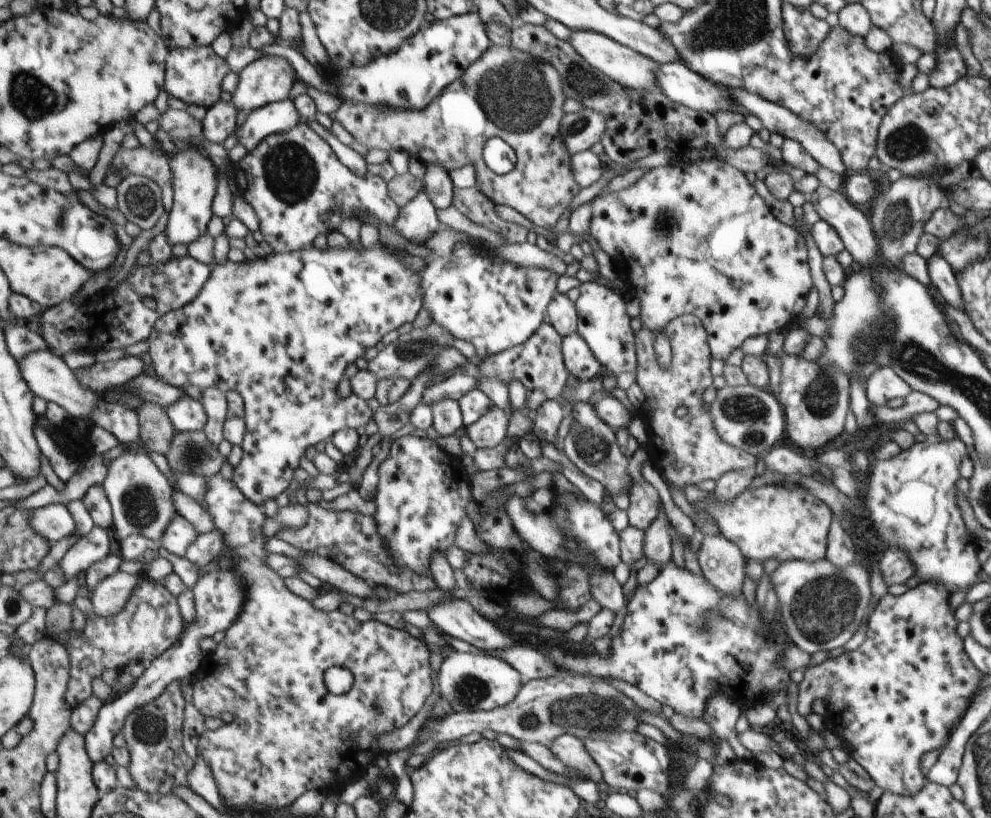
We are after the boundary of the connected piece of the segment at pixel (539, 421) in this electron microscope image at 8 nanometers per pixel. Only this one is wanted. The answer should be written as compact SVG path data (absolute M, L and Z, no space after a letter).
M557 399L545 400L534 413L533 434L545 445L550 446L556 440L556 431L566 416L566 410Z

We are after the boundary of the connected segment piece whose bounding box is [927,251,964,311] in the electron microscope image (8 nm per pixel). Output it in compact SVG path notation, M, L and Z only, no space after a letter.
M936 251L928 260L927 268L932 287L936 290L936 295L948 306L956 310L964 311L962 293L956 280L953 268L950 268L948 260L942 258Z

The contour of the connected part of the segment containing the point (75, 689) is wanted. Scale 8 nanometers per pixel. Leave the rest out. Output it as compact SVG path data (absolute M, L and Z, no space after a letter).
M145 580L138 586L138 590L134 592L136 596L132 596L130 604L126 606L124 612L106 618L94 612L87 618L87 625L83 632L72 630L72 638L66 644L72 656L72 680L70 680L70 690L68 690L68 706L75 709L89 698L95 695L95 684L98 678L104 676L106 670L116 670L122 666L130 665L132 661L144 662L151 664L161 657L162 654L168 652L173 646L178 644L178 640L184 634L186 622L184 622L184 614L180 612L180 600L178 596L174 596L160 580Z

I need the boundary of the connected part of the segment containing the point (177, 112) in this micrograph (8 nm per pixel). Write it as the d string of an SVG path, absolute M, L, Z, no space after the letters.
M171 108L164 113L160 126L165 129L172 140L204 139L206 136L206 124L203 120L197 120L186 110Z

